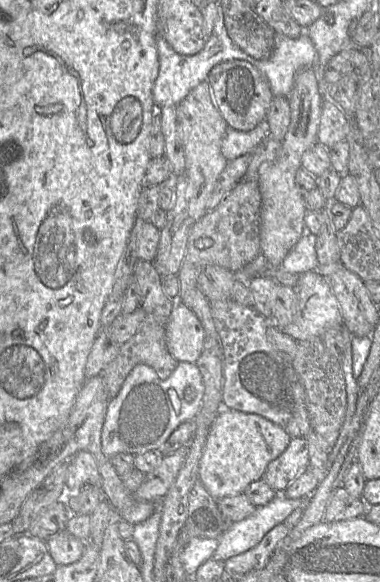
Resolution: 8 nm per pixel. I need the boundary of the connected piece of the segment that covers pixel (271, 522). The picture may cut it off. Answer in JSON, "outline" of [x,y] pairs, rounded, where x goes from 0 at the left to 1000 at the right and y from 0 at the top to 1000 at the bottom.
{"outline":[[[729,847],[700,868],[676,869],[650,890],[603,900],[558,957],[592,964],[671,940],[703,914],[745,899],[776,875],[803,871],[805,859],[763,857]]]}

